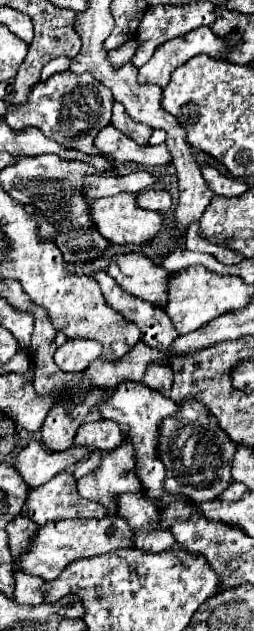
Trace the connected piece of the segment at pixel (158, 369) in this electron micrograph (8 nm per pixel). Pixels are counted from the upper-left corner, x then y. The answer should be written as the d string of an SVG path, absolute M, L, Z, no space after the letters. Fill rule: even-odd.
M152 364L148 366L148 376L144 376L142 382L152 390L168 394L168 388L172 386L172 368L164 364Z

